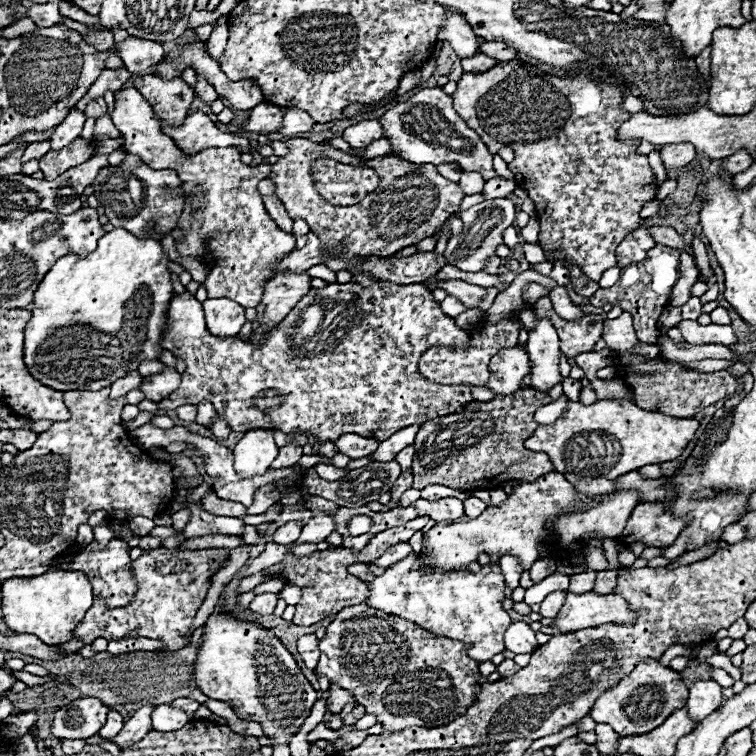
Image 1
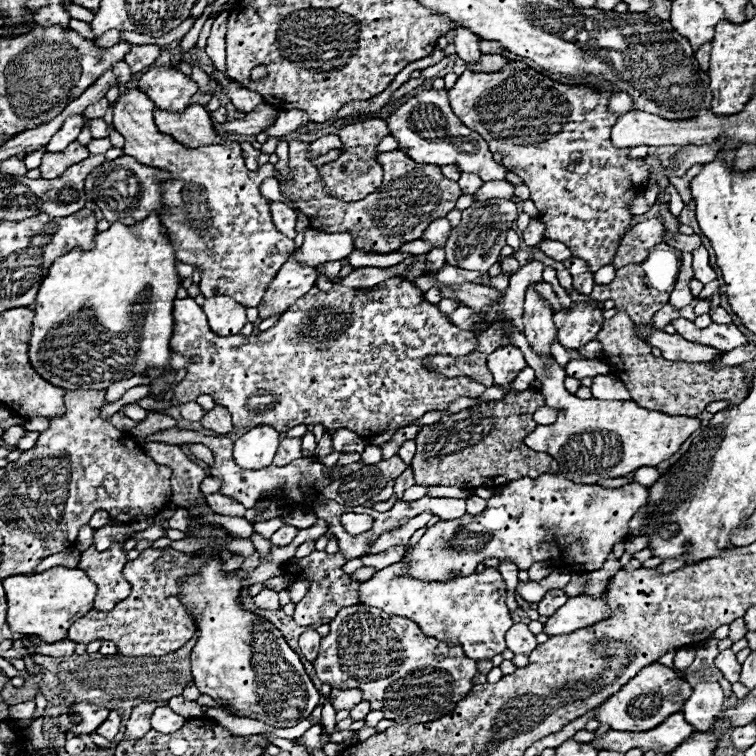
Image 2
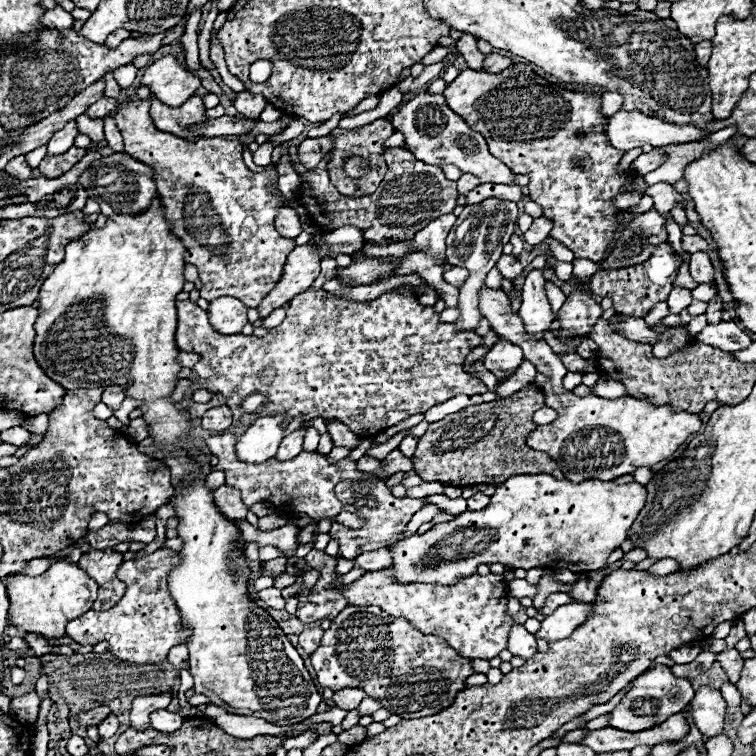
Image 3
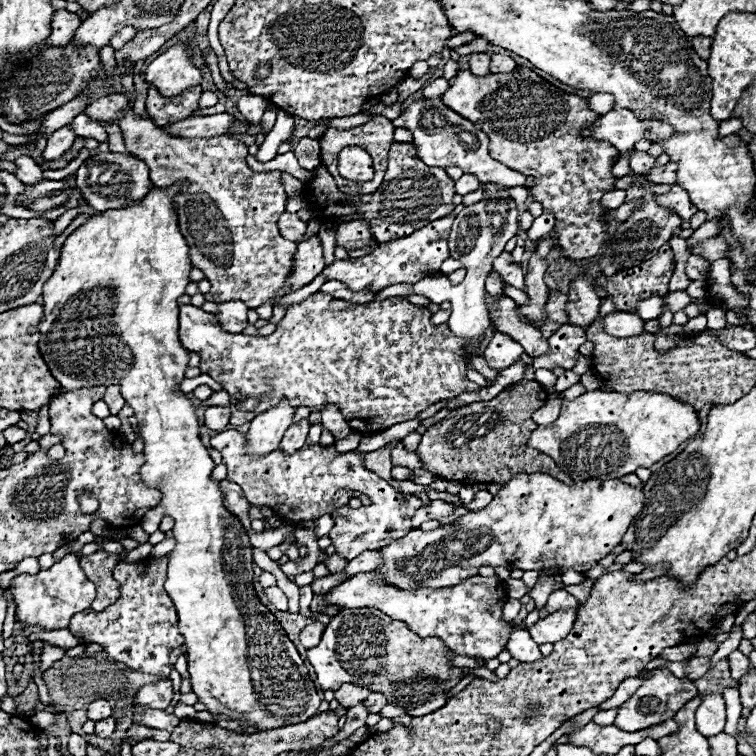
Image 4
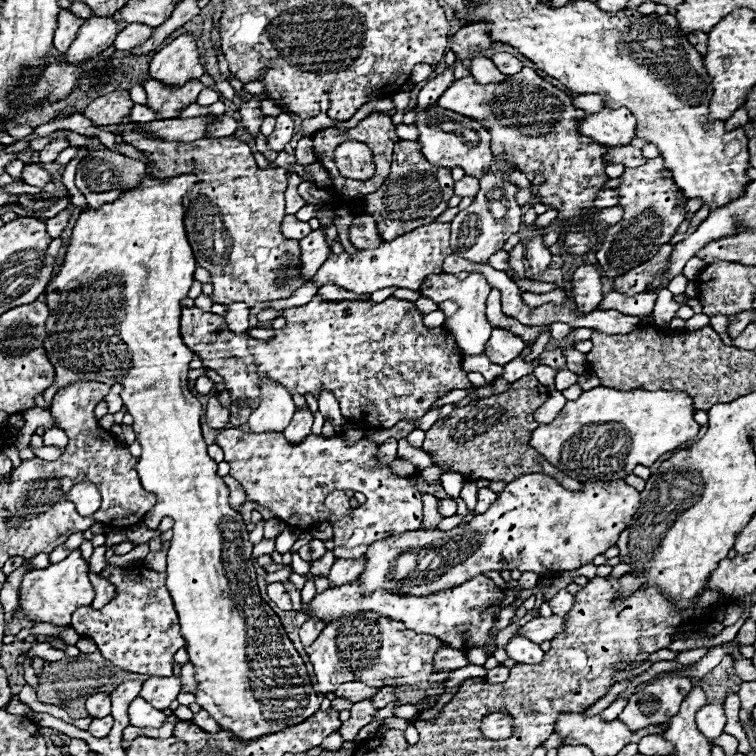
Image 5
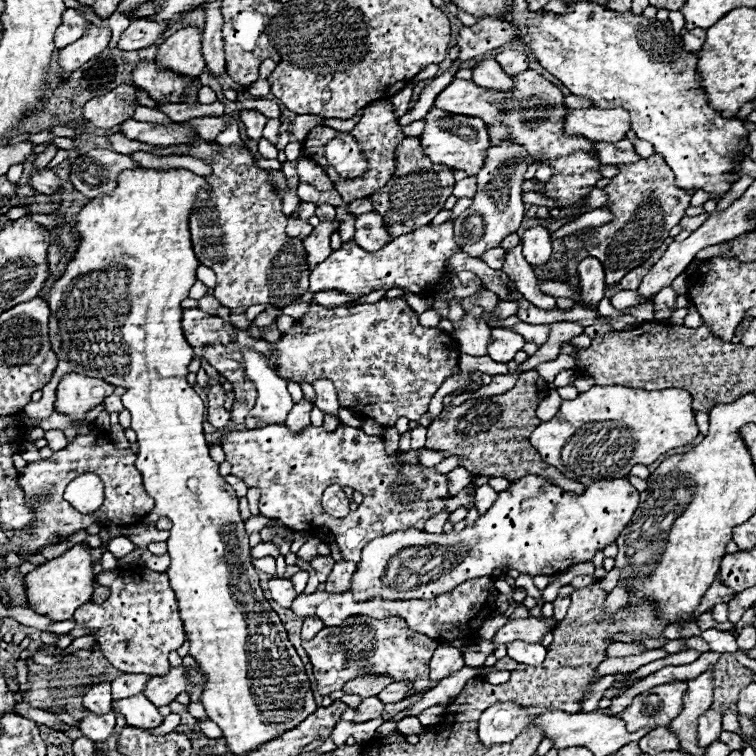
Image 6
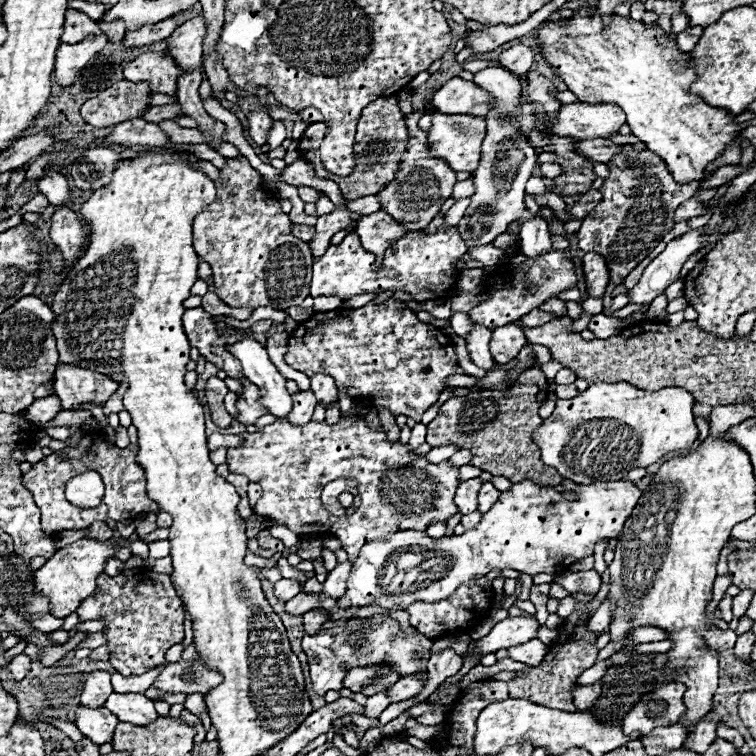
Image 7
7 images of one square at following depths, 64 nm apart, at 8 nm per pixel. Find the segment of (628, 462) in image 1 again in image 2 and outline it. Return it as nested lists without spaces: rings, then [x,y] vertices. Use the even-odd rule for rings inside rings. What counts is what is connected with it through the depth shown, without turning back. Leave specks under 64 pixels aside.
[[[498,318],[492,324],[502,326],[512,344],[520,344],[518,348],[524,352],[526,364],[536,370],[536,378],[542,384],[540,392],[545,397],[546,405],[558,409],[556,422],[548,426],[536,426],[536,430],[526,436],[524,444],[536,452],[554,456],[560,464],[560,472],[568,476],[568,480],[576,484],[592,484],[606,478],[626,476],[642,466],[656,466],[676,454],[680,446],[690,438],[690,434],[700,428],[698,418],[670,416],[658,410],[642,408],[632,400],[576,398],[565,389],[566,370],[556,362],[556,358],[534,352],[526,336],[516,328],[512,320]]]

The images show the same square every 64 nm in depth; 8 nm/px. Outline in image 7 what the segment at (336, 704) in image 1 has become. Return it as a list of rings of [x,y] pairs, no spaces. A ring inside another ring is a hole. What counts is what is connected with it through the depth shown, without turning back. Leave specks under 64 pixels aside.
[[[372,664],[364,668],[352,668],[344,678],[344,688],[372,696],[388,690],[398,680],[400,674],[396,672],[396,668],[388,668],[388,664]]]

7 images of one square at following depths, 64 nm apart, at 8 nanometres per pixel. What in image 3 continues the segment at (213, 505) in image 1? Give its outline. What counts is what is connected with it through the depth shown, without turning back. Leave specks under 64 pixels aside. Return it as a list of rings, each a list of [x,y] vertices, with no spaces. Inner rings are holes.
[[[224,484],[214,492],[214,503],[232,520],[246,520],[248,506],[240,500],[240,492]]]

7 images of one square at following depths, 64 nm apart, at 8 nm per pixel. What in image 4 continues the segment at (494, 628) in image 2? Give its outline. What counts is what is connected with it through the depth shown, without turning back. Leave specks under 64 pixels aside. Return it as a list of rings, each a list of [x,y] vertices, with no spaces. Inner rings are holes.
[[[362,572],[352,576],[352,580],[346,580],[326,592],[328,604],[336,606],[338,610],[344,608],[376,608],[390,616],[392,620],[402,620],[406,626],[416,632],[418,636],[438,636],[444,640],[444,644],[470,658],[496,658],[506,644],[508,630],[512,624],[502,622],[502,606],[506,604],[508,596],[504,592],[504,586],[500,578],[486,578],[486,576],[472,576],[466,578],[462,584],[452,588],[420,588],[416,592],[400,590],[396,586],[388,586],[382,580],[374,582],[374,572]]]

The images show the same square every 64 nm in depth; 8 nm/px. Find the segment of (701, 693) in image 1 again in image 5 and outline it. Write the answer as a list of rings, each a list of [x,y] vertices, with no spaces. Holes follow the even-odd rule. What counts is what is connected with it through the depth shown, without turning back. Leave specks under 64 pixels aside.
[[[710,702],[704,708],[700,708],[700,712],[696,712],[696,724],[708,742],[712,742],[716,736],[720,736],[722,728],[726,724],[722,702]]]

